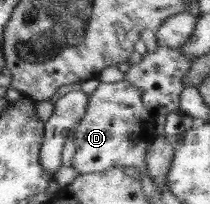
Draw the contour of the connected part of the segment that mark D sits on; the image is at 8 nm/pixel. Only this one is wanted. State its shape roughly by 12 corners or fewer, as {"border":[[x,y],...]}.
{"border":[[127,80],[99,83],[74,126],[79,175],[147,173],[152,114]]}

